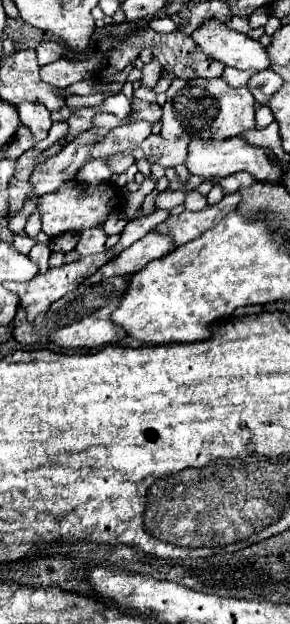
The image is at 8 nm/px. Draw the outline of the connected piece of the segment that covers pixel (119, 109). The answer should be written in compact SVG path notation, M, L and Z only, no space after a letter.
M122 92L112 94L112 96L106 96L104 102L102 102L102 106L98 106L98 108L114 114L120 120L124 120L126 118L126 96Z

